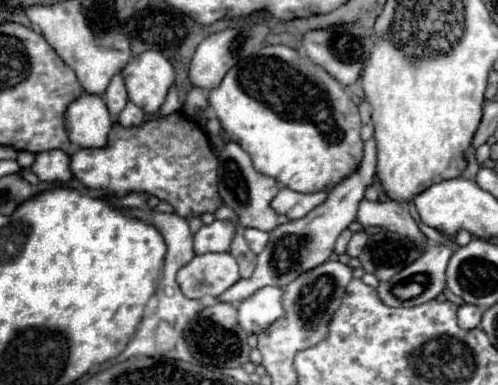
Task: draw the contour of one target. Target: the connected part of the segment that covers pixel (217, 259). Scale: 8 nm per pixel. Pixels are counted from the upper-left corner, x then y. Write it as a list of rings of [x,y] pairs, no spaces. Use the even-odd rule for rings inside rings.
[[[230,253],[196,255],[176,275],[180,289],[188,299],[202,299],[202,293],[218,297],[238,279],[238,263]]]

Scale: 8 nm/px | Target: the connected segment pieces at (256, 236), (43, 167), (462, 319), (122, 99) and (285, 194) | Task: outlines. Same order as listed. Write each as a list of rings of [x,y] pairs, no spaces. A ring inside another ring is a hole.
[[[246,227],[246,229],[244,229],[244,239],[248,241],[248,245],[250,245],[250,249],[252,249],[254,253],[260,253],[260,251],[264,249],[264,245],[268,243],[268,233],[264,233],[264,231],[260,231],[260,229],[250,229],[250,227]]]
[[[42,151],[36,153],[36,159],[30,167],[42,181],[68,181],[72,177],[68,169],[68,153],[64,151]]]
[[[462,305],[458,309],[458,325],[462,329],[474,329],[480,325],[482,309],[476,309],[476,305]]]
[[[114,75],[108,89],[104,91],[104,101],[106,101],[106,107],[110,111],[110,115],[116,119],[118,113],[124,109],[124,105],[128,103],[128,93],[124,89],[124,81],[120,75]]]
[[[280,189],[276,199],[272,201],[272,207],[280,213],[286,215],[288,219],[292,217],[304,217],[304,213],[312,211],[316,205],[326,201],[328,191],[316,191],[316,193],[298,193],[292,189]]]

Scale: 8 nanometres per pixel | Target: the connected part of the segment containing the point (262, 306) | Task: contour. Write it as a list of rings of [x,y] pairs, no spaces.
[[[268,287],[248,297],[248,301],[242,301],[238,305],[238,325],[252,335],[264,333],[274,321],[286,315],[282,295],[284,287]]]

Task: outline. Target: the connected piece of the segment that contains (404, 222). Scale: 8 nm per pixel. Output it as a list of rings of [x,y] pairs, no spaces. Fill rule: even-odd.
[[[362,199],[358,203],[356,221],[362,227],[384,227],[388,231],[412,237],[412,241],[416,241],[416,245],[426,247],[426,237],[420,233],[418,225],[412,221],[408,207],[398,201],[380,203],[380,201]]]

